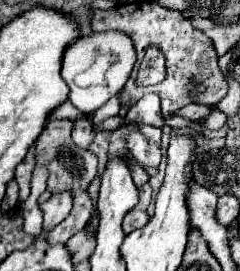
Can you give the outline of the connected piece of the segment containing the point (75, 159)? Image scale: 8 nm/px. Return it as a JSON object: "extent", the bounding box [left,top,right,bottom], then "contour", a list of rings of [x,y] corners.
{"extent":[37,121,97,245],"contour":[[[51,121],[45,125],[43,133],[37,139],[37,165],[43,165],[49,169],[47,187],[53,193],[59,193],[65,189],[73,191],[73,209],[63,223],[59,223],[55,229],[51,229],[51,233],[47,233],[49,245],[65,245],[71,235],[79,233],[87,225],[87,221],[91,219],[91,213],[93,213],[93,203],[89,199],[87,187],[93,181],[93,177],[97,175],[97,157],[93,153],[77,147],[71,141],[71,129],[73,129],[71,121]]]}

